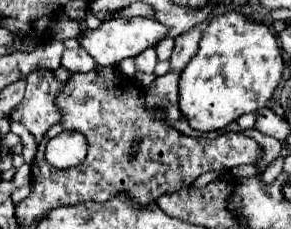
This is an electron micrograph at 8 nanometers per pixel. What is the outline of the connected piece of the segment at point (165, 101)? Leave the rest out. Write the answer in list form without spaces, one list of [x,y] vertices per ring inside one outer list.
[[[167,72],[165,76],[155,78],[151,82],[151,86],[145,90],[147,110],[153,110],[153,108],[163,110],[163,114],[167,118],[167,126],[179,130],[181,134],[187,134],[187,136],[193,136],[193,138],[207,136],[207,134],[199,134],[197,130],[191,130],[187,120],[183,120],[183,116],[179,114],[177,82],[179,82],[179,74],[177,72]]]

